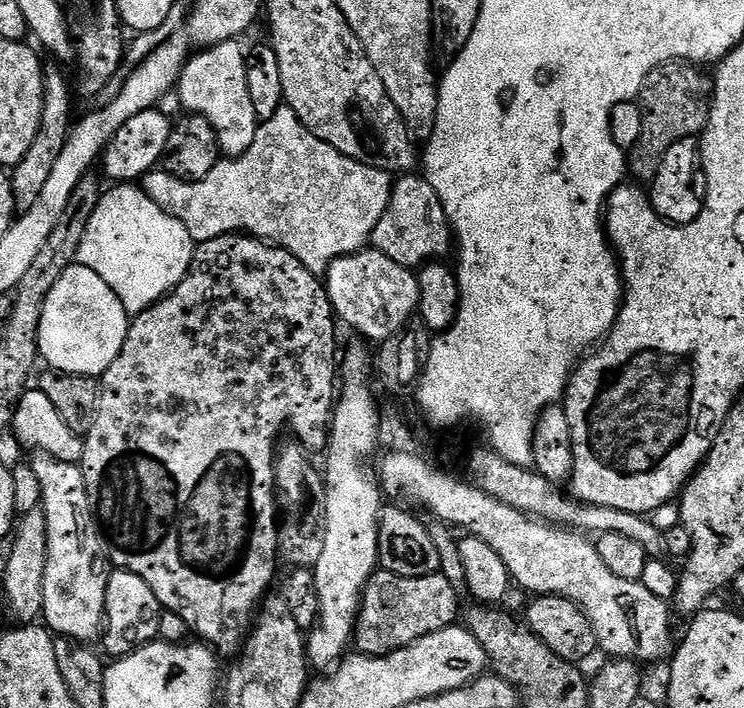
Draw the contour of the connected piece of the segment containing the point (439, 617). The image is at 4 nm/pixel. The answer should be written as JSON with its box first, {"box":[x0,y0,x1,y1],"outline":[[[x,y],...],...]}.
{"box":[355,570,461,656],"outline":[[[378,570],[364,588],[364,597],[360,603],[360,616],[356,620],[355,651],[365,656],[390,656],[394,650],[410,646],[410,642],[434,630],[451,628],[457,623],[456,615],[460,612],[460,600],[461,597],[454,590],[454,586],[450,586],[450,582],[442,574],[406,578],[393,572]]]}

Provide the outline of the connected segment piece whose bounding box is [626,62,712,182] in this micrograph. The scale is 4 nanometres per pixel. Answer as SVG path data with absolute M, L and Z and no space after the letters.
M673 62L650 70L650 74L645 78L638 97L642 110L642 136L626 156L627 171L631 175L633 172L637 176L635 177L637 181L653 180L666 150L670 150L674 142L699 137L707 126L708 115L712 113L712 108L706 108L706 100L696 100L704 98L704 94L702 94L702 82L692 72L690 62Z

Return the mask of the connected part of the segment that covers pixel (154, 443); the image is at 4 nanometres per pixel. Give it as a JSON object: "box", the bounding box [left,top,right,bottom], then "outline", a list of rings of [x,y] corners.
{"box":[79,234,338,657],"outline":[[[251,234],[219,236],[213,240],[197,243],[192,254],[192,265],[188,273],[182,278],[182,282],[178,282],[178,286],[172,289],[167,296],[161,298],[157,304],[131,317],[128,325],[128,333],[126,334],[126,342],[122,342],[122,350],[118,354],[118,358],[114,358],[114,362],[110,362],[110,366],[104,371],[104,375],[99,377],[100,401],[98,402],[98,410],[96,411],[96,417],[90,426],[90,430],[84,436],[84,457],[80,460],[79,465],[84,470],[86,490],[90,499],[92,499],[92,507],[96,513],[96,519],[102,525],[103,535],[108,541],[108,556],[116,568],[125,568],[134,574],[138,574],[138,578],[142,578],[142,582],[146,582],[146,586],[150,586],[150,590],[154,590],[161,609],[182,617],[186,621],[189,633],[196,635],[197,632],[200,635],[197,637],[203,643],[207,644],[209,648],[219,653],[221,657],[232,655],[232,657],[235,657],[243,649],[244,642],[248,639],[249,631],[254,623],[254,617],[264,597],[269,595],[271,588],[268,587],[271,586],[272,579],[276,576],[276,560],[278,561],[278,553],[280,551],[280,529],[278,527],[278,505],[276,503],[276,453],[278,451],[278,441],[281,439],[279,436],[283,434],[284,427],[288,424],[289,430],[296,435],[293,437],[309,450],[315,450],[315,448],[323,449],[330,439],[330,421],[334,411],[334,401],[338,396],[336,324],[338,325],[338,320],[332,311],[332,303],[328,297],[325,281],[317,273],[310,271],[297,256],[290,254],[285,248],[279,247],[267,240],[259,239]]]}

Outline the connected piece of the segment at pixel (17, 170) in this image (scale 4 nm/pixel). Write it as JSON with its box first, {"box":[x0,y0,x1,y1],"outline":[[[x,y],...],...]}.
{"box":[10,62,74,212],"outline":[[[48,62],[44,64],[44,101],[42,102],[42,118],[38,126],[38,134],[34,134],[34,142],[30,142],[30,150],[26,150],[26,158],[22,158],[22,162],[18,162],[11,169],[10,179],[12,181],[12,193],[16,199],[16,206],[20,212],[30,210],[30,206],[34,206],[34,201],[42,194],[50,173],[54,171],[54,162],[62,155],[62,146],[66,146],[68,135],[72,133],[72,125],[74,123],[74,115],[72,116],[72,92],[74,96],[74,88],[68,85],[68,80],[64,77],[64,72],[60,68],[61,65],[56,62]]]}

